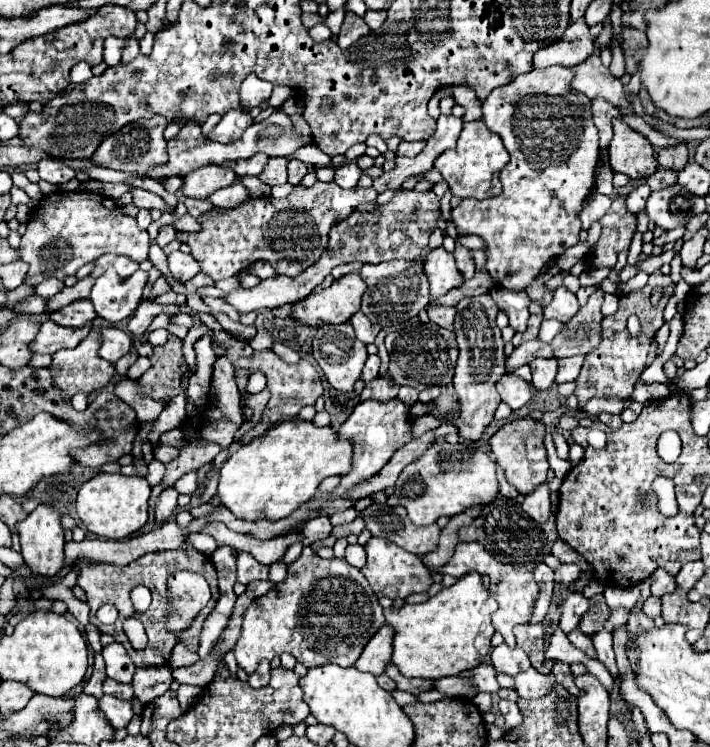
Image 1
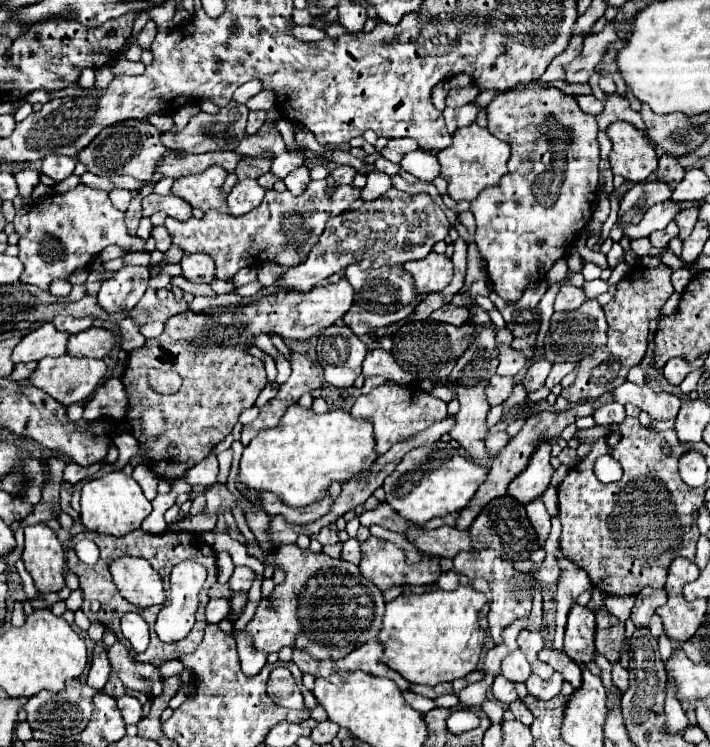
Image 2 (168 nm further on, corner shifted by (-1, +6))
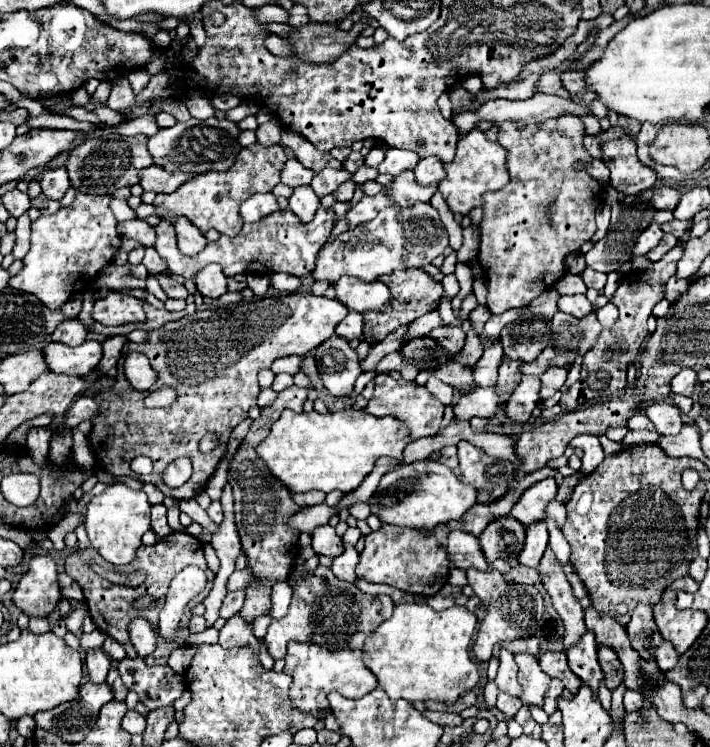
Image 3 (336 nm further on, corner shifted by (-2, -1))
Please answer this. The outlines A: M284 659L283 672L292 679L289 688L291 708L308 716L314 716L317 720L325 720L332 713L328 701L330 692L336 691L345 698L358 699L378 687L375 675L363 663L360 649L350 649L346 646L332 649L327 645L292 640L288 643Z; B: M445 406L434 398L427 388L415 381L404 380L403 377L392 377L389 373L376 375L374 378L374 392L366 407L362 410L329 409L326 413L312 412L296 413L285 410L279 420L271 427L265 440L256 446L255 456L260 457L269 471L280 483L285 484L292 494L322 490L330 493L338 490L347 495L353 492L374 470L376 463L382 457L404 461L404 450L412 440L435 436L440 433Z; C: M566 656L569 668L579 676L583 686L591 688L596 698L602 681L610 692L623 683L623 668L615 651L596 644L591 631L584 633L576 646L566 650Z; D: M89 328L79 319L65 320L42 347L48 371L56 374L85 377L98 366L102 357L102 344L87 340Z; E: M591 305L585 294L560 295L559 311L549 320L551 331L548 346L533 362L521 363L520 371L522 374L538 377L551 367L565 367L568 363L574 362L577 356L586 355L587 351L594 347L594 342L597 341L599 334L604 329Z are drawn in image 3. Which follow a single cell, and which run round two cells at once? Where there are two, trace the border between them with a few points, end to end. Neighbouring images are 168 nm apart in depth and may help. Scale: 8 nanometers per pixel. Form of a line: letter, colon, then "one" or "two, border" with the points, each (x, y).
A: one
B: two, border (364, 408), (376, 417), (391, 415), (400, 420), (408, 428), (412, 439)
C: two, border (598, 645), (597, 660), (604, 680)
D: two, border (50, 340), (74, 346), (85, 341)
E: two, border (559, 311), (569, 313), (578, 318), (583, 317), (590, 311), (592, 312)

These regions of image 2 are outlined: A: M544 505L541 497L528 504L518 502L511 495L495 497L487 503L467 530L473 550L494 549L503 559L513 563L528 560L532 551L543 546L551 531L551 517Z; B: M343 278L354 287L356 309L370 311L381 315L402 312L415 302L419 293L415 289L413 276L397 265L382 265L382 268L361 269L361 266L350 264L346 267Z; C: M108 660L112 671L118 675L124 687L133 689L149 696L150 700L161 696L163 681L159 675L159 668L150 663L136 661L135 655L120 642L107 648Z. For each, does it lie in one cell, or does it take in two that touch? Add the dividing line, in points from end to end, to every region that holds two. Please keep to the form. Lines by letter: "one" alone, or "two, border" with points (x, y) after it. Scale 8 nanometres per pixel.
A: two, border (525, 504), (525, 513), (533, 526), (541, 546)
B: one
C: one

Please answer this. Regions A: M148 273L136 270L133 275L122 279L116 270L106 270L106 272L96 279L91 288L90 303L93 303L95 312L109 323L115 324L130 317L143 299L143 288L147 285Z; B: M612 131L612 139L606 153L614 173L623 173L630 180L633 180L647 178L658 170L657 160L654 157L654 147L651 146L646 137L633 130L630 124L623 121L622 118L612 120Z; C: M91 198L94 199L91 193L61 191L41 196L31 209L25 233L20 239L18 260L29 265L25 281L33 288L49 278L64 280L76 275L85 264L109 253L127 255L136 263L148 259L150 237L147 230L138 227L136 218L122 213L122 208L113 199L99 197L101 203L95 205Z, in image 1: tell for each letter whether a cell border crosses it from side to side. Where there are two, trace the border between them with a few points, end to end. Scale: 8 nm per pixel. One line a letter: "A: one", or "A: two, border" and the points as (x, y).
A: one
B: one
C: one

